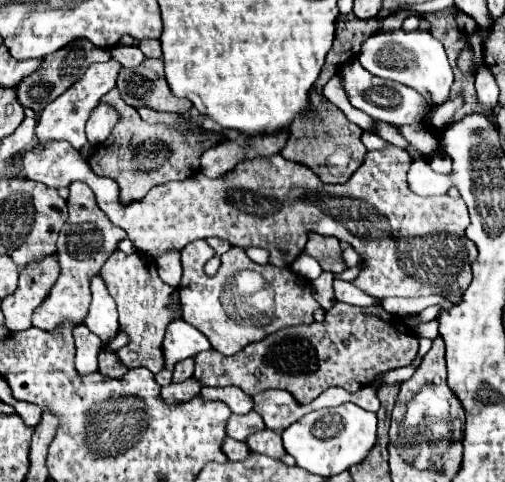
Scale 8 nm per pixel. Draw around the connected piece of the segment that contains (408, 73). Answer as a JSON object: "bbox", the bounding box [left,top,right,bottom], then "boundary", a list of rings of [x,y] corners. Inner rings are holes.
{"bbox":[359,31,453,107],"boundary":[[[377,31],[373,37],[369,37],[363,45],[361,45],[361,59],[359,63],[373,75],[383,77],[383,79],[391,79],[397,83],[403,83],[407,87],[413,87],[415,91],[419,91],[425,101],[435,107],[441,105],[449,99],[449,91],[453,85],[453,69],[447,61],[447,53],[443,49],[443,45],[439,41],[435,41],[435,37],[431,33],[423,33],[423,31],[389,31],[389,33],[381,33]]]}

